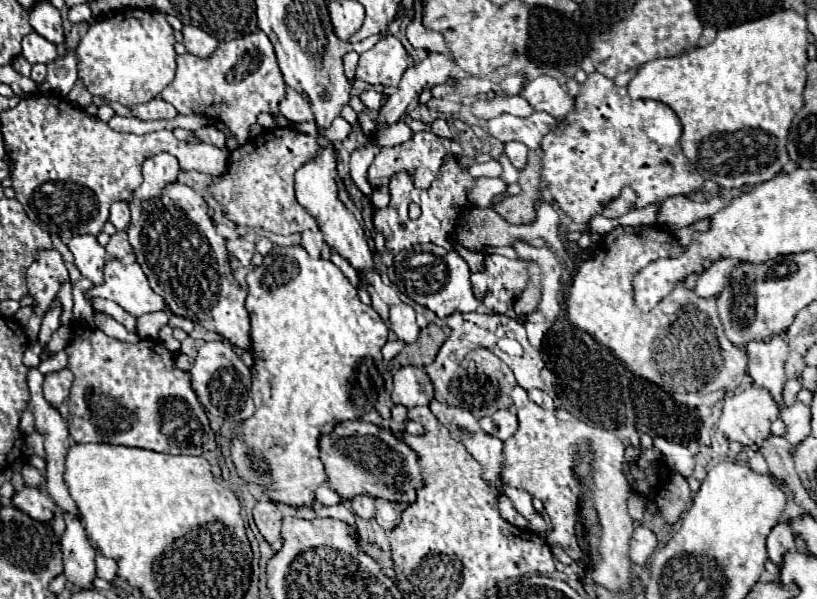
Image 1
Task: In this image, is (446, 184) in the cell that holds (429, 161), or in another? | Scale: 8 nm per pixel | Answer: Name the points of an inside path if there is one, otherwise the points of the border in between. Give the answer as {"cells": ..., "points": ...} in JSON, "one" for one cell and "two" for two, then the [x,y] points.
{"cells":"two","points":[[388,192],[390,179],[398,173],[409,173],[412,177],[413,185],[417,189],[427,190],[439,179],[441,167],[450,156],[463,163]]}

